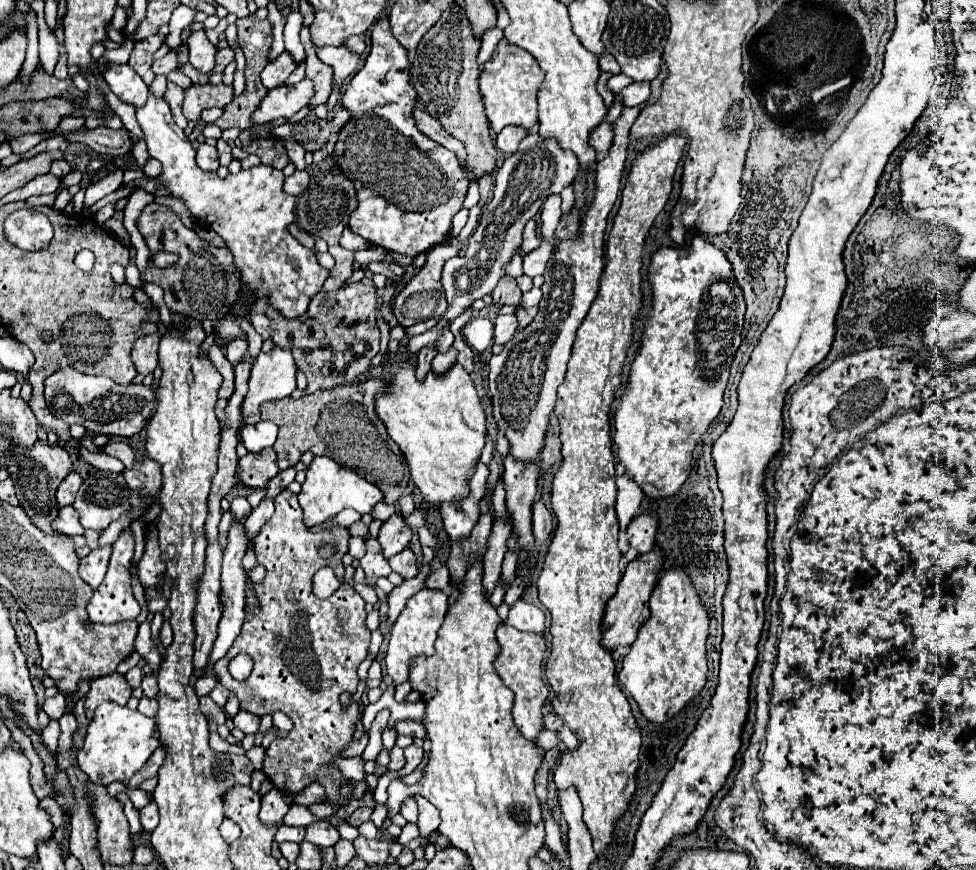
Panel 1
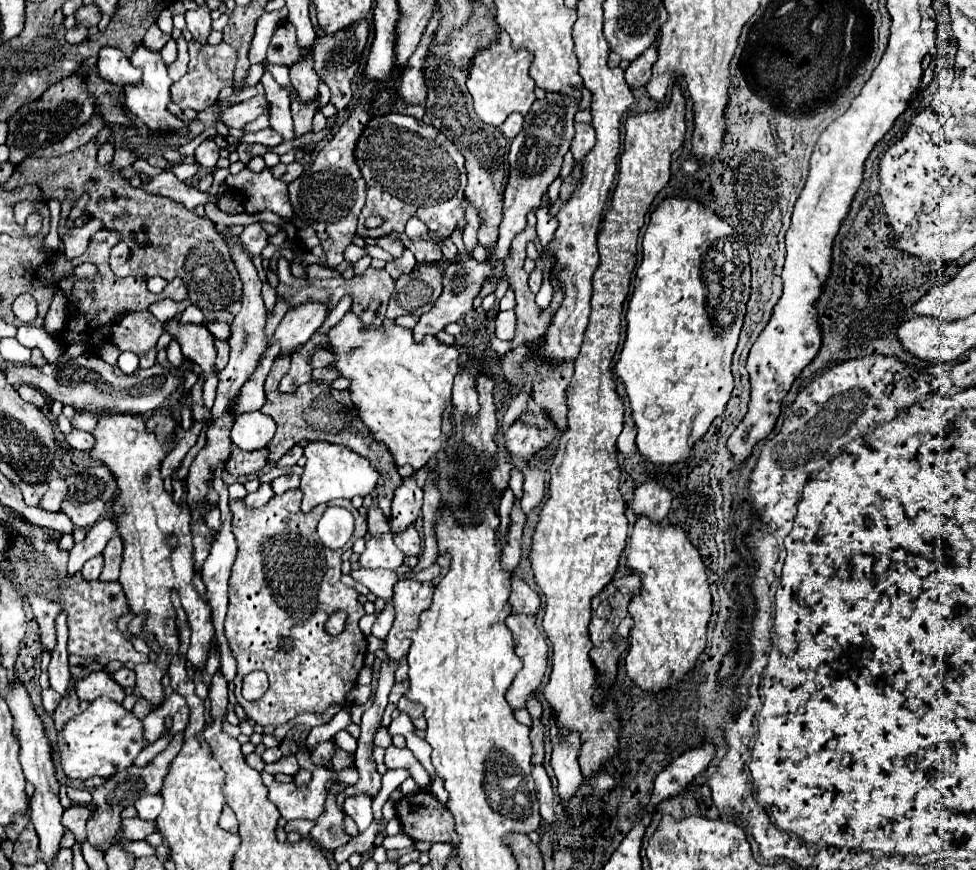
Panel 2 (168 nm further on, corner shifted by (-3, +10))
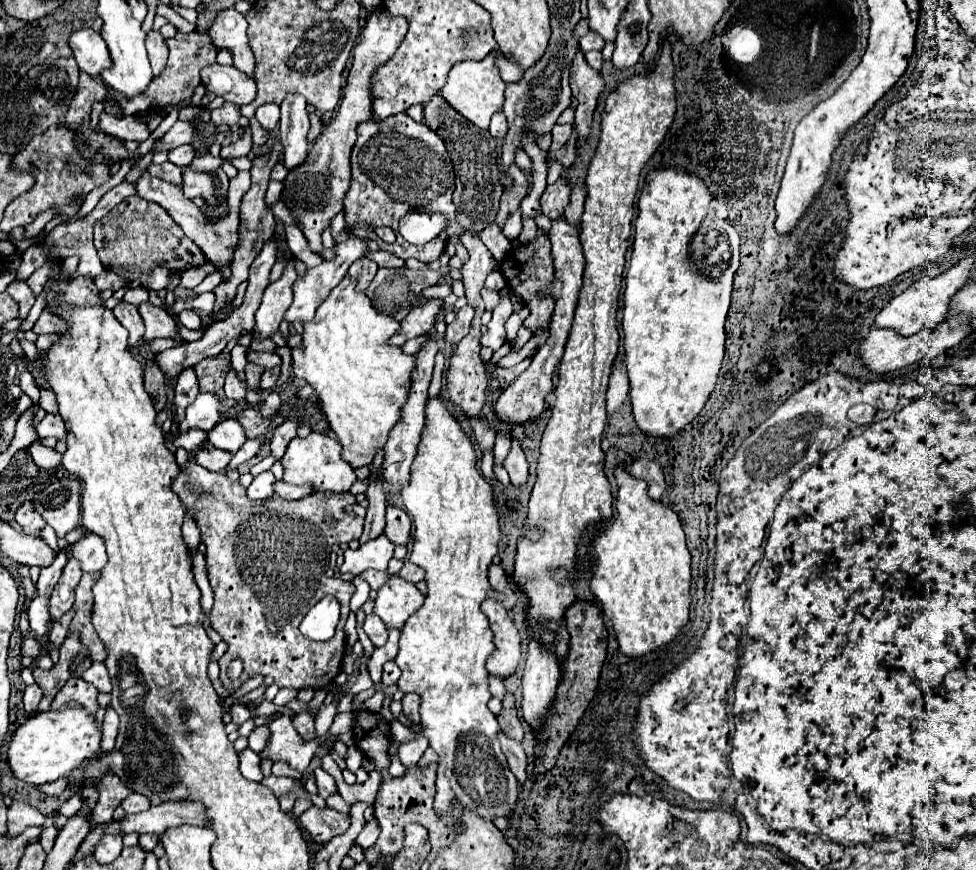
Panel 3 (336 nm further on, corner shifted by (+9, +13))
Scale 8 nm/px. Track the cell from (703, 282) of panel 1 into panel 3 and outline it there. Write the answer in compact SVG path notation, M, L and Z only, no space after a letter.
M656 169L650 173L638 199L632 259L622 295L622 331L632 415L638 429L650 437L678 435L704 409L718 381L726 341L724 321L738 269L740 235L726 219L716 217L710 201L712 195L704 183L696 175L678 169Z

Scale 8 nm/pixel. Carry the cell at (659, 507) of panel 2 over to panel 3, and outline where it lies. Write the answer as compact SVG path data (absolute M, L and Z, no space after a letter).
M650 459L634 461L632 467L630 467L630 475L644 479L648 483L648 497L650 499L658 501L662 497L666 483L664 483L664 473L662 473L662 469L656 461L650 461Z

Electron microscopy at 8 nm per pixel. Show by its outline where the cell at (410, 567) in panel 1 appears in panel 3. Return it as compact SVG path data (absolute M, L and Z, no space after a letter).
M388 505L384 535L394 545L406 545L408 543L408 539L410 539L410 519L408 519L408 515L402 509Z

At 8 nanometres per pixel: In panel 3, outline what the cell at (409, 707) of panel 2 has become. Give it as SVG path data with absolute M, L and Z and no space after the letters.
M414 693L404 695L402 707L404 707L404 715L406 715L414 725L418 725L418 723L420 723L420 697L414 695Z

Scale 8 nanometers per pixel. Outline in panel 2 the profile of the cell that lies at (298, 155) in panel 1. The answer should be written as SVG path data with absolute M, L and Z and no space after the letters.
M264 66L264 76L262 76L262 86L264 86L264 98L270 104L270 124L276 132L282 134L284 140L294 140L294 126L292 126L292 116L290 116L290 96L288 90L282 88L268 68Z

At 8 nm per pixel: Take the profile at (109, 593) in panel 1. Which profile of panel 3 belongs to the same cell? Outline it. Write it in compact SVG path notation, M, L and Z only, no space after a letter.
M88 533L86 537L82 537L80 541L76 541L72 545L72 557L76 557L80 561L82 571L86 571L86 573L98 573L108 563L108 557L104 551L104 541L94 533Z

